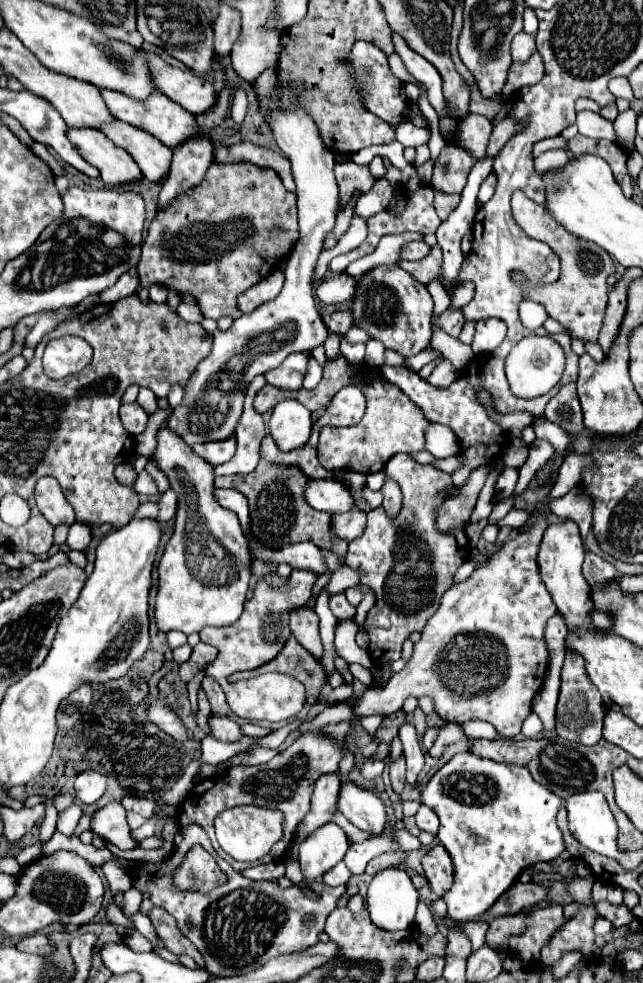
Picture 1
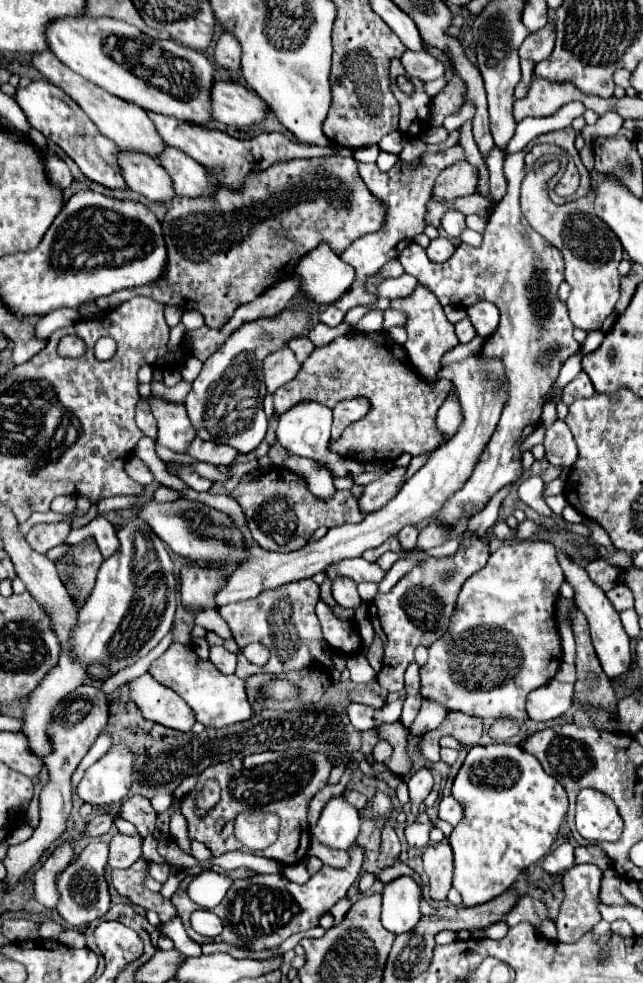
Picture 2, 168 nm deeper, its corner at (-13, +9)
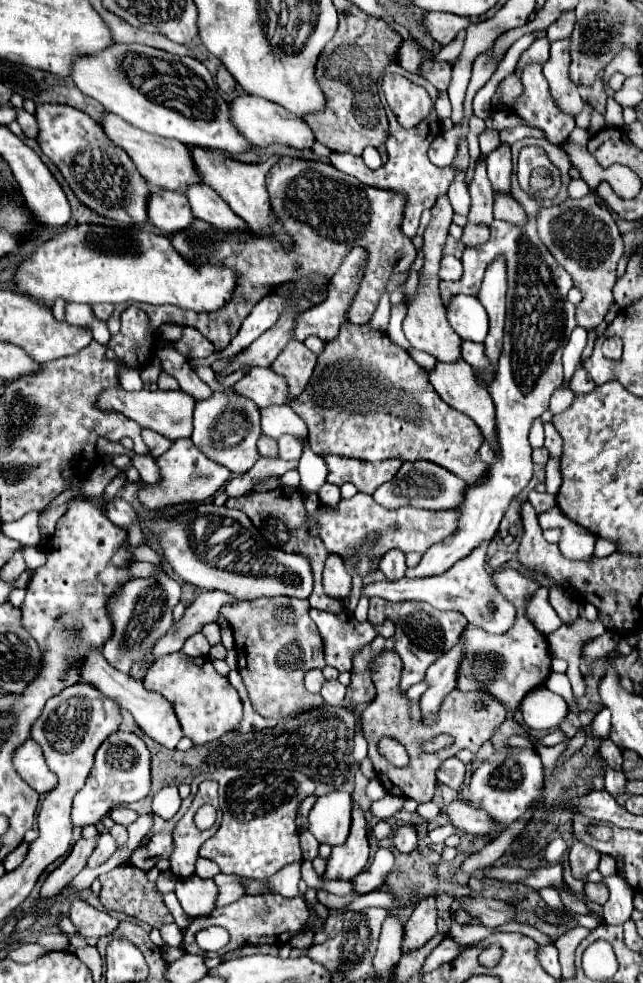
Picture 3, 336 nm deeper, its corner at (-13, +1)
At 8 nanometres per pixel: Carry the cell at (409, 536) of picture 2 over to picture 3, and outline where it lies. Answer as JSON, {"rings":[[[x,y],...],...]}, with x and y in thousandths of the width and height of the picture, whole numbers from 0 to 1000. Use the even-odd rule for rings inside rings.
{"rings":[[[617,557],[605,560],[605,562],[596,566],[596,570],[593,570],[593,574],[589,574],[589,580],[593,580],[593,582],[599,584],[599,588],[605,588],[605,590],[624,588],[624,586],[630,584],[630,580],[633,580],[633,576],[630,576],[630,562],[624,562],[624,560],[617,560]]]}

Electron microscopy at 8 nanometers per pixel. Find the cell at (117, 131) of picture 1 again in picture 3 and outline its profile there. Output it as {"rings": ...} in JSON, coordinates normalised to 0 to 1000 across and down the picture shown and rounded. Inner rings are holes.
{"rings":[[[300,187],[300,191],[294,191],[294,195],[288,195],[300,220],[313,222],[325,228],[331,228],[341,234],[381,234],[384,228],[381,224],[375,224],[369,218],[359,216],[359,212],[353,210],[353,205],[347,205],[347,201],[325,189],[316,187]]]}

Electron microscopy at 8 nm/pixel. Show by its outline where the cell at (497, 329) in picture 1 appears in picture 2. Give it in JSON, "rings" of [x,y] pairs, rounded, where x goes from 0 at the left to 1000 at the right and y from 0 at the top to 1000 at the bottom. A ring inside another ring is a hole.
{"rings":[[[739,307],[733,311],[723,313],[726,317],[726,323],[733,326],[739,338],[748,342],[748,344],[757,344],[764,342],[770,336],[773,336],[773,330],[776,330],[776,315],[770,309],[764,307]]]}

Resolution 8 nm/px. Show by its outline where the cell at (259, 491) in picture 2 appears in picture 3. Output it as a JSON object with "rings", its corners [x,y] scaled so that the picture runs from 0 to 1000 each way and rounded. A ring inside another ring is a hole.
{"rings":[[[434,494],[428,498],[418,501],[397,501],[397,503],[381,503],[372,507],[356,507],[350,511],[356,517],[369,517],[375,521],[381,521],[387,525],[387,529],[393,531],[393,535],[412,545],[412,549],[418,553],[425,553],[425,557],[437,557],[449,564],[468,564],[481,570],[484,580],[487,580],[487,588],[490,588],[490,598],[481,606],[481,612],[487,619],[499,619],[509,623],[524,625],[533,619],[533,612],[524,612],[512,606],[505,606],[502,602],[502,594],[499,594],[499,584],[502,584],[502,574],[509,570],[509,560],[502,555],[502,551],[496,547],[487,547],[484,543],[477,543],[474,537],[474,529],[477,529],[477,519],[474,519],[474,505],[465,496],[459,494]]]}

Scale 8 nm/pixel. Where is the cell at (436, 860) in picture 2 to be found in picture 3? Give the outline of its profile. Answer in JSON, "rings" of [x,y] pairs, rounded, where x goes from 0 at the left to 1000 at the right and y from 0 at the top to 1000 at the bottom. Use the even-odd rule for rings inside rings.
{"rings":[[[670,909],[661,916],[649,920],[639,934],[630,940],[630,954],[627,954],[627,968],[655,964],[670,952],[680,948],[680,924],[677,924],[680,911]]]}

